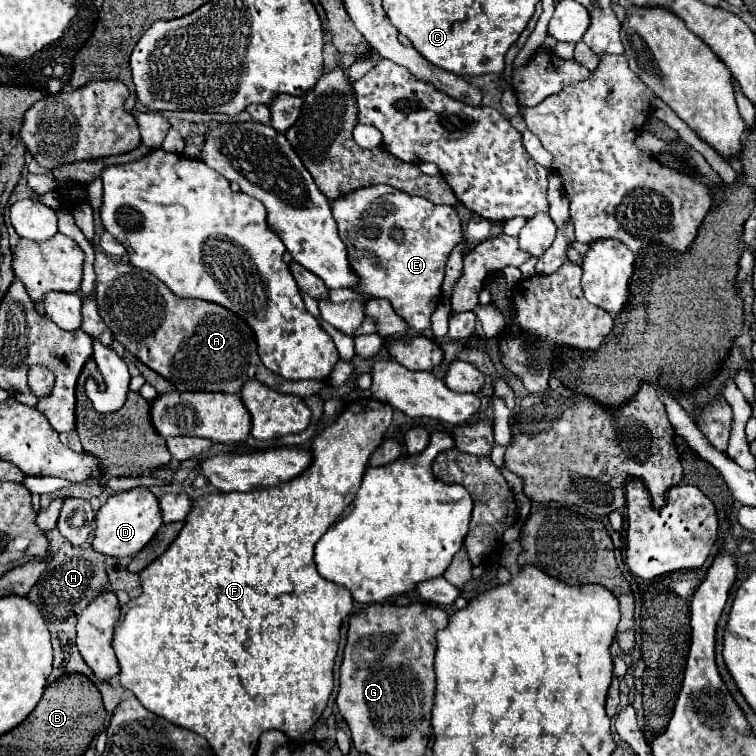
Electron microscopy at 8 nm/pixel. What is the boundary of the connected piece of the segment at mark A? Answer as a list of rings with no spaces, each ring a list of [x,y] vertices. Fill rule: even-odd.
[[[95,248],[94,250],[95,274],[97,274],[95,300],[97,300],[99,316],[103,318],[107,328],[113,332],[113,338],[117,342],[121,342],[145,366],[155,370],[165,380],[173,382],[173,386],[179,392],[205,390],[205,392],[239,394],[247,380],[259,380],[261,384],[269,386],[275,392],[295,394],[299,398],[309,398],[309,396],[319,394],[323,390],[323,384],[317,384],[313,380],[293,382],[293,380],[285,380],[285,378],[273,374],[269,368],[265,368],[257,356],[257,344],[255,344],[251,328],[241,318],[237,318],[233,312],[229,312],[223,306],[217,306],[213,302],[195,300],[195,298],[179,298],[159,278],[153,278],[153,274],[141,272],[139,268],[131,266],[129,262],[115,262],[105,252],[97,251]]]

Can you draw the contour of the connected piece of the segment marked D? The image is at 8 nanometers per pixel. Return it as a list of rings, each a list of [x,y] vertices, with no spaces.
[[[131,488],[123,492],[115,492],[107,498],[107,502],[97,510],[95,518],[95,540],[93,550],[109,556],[135,556],[161,528],[161,508],[159,500],[153,496],[149,488]]]

